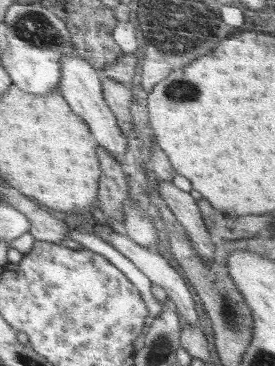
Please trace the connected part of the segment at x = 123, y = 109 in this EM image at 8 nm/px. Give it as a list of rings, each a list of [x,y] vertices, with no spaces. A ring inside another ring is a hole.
[[[101,77],[101,87],[103,88],[103,99],[109,106],[109,109],[114,113],[118,122],[118,127],[122,134],[128,133],[132,120],[130,120],[130,102],[132,102],[132,92],[122,86],[122,82]]]

